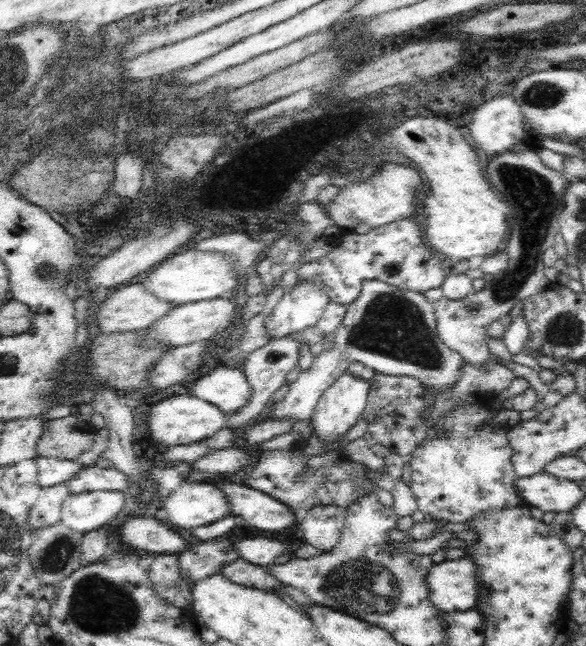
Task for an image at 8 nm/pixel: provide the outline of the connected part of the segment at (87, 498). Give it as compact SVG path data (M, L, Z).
M95 491L69 495L62 503L61 521L81 533L108 525L124 508L128 495L117 491Z

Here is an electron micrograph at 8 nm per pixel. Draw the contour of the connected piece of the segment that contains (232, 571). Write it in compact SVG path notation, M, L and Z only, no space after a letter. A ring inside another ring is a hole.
M240 558L220 566L218 573L232 581L232 583L242 585L243 587L272 591L282 590L283 586L264 567L250 564Z

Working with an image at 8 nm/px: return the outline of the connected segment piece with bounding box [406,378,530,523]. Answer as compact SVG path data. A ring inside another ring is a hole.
M516 378L508 389L496 397L490 408L456 408L436 424L435 429L445 430L445 435L422 442L406 457L413 470L409 486L420 512L432 514L438 521L464 523L490 508L524 503L514 489L517 477L510 462L512 447L506 438L508 426L492 426L492 422L488 426L485 422L501 410L505 400L528 388L530 386L526 380Z

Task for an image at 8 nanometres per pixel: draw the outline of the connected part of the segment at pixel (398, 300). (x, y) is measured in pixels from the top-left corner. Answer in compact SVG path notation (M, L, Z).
M367 280L358 298L347 305L342 322L332 334L332 346L314 357L312 366L289 386L285 398L271 411L270 419L310 424L322 393L347 373L350 364L362 364L375 374L410 376L435 392L444 392L458 381L462 360L458 352L449 350L439 340L433 304L423 293L400 290L382 280Z

